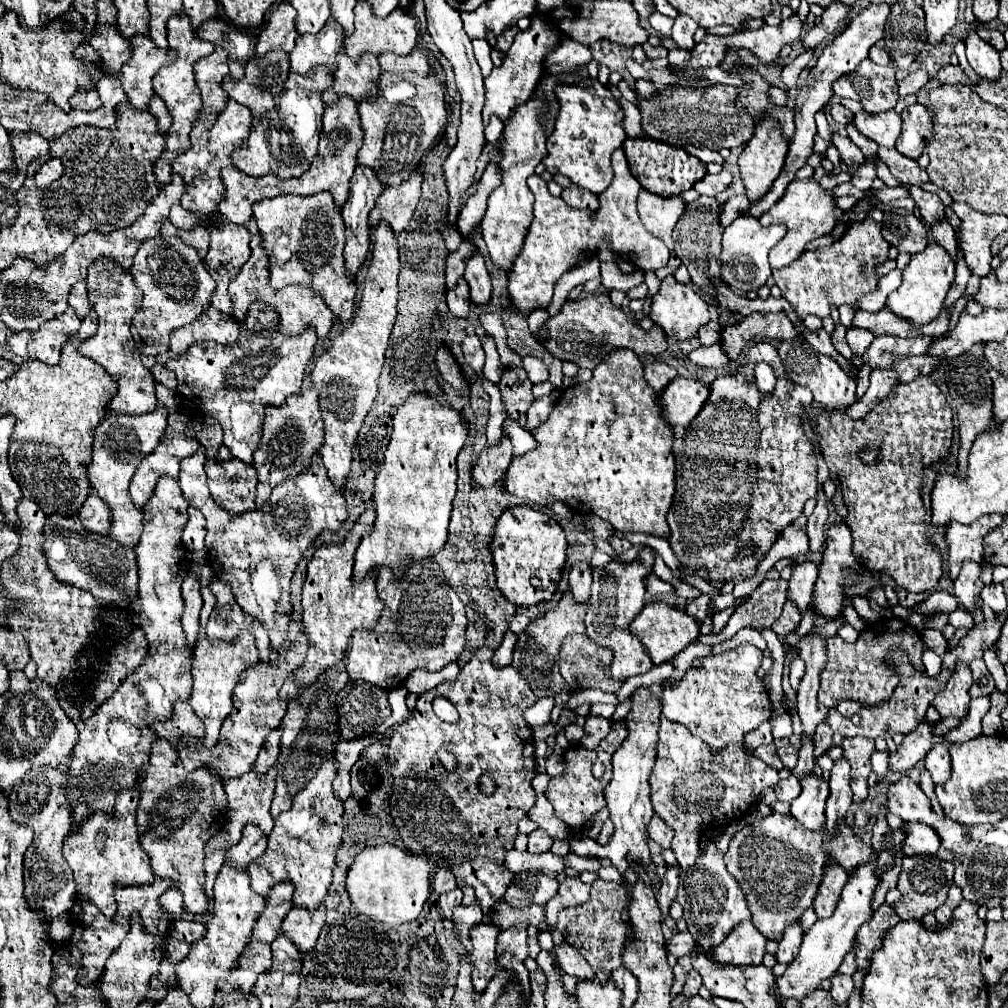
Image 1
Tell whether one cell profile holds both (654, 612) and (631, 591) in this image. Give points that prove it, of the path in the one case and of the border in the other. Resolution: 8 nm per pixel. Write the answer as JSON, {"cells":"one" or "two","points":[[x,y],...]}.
{"cells":"two","points":[[648,600],[640,614],[630,624],[630,632],[640,640],[655,665]]}

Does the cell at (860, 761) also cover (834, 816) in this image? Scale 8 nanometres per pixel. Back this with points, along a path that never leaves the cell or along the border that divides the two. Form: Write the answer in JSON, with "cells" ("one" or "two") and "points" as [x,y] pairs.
{"cells":"two","points":[[844,756],[848,759],[848,762],[851,766],[850,788],[852,791],[853,801]]}

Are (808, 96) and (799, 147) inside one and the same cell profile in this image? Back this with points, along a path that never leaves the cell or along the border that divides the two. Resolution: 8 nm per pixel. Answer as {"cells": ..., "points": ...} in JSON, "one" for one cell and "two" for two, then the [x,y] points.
{"cells":"one","points":[[807,122]]}

